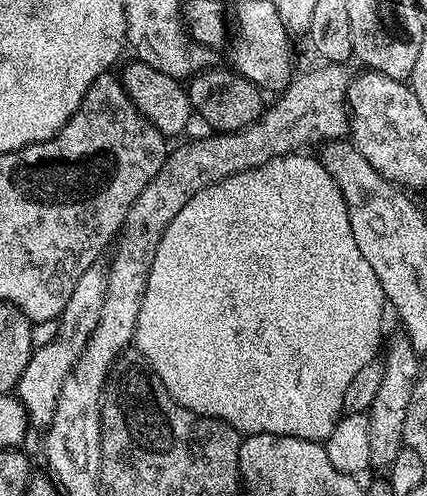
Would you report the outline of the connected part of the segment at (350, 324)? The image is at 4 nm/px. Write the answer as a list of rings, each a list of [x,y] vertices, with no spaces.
[[[309,154],[277,156],[263,166],[215,182],[192,196],[187,206],[171,218],[155,250],[155,262],[147,278],[137,319],[135,348],[145,356],[145,364],[161,379],[171,398],[195,414],[224,420],[245,436],[279,434],[325,442],[343,416],[343,398],[347,386],[351,386],[351,378],[355,378],[363,366],[378,359],[383,344],[381,319],[387,313],[387,301],[375,270],[371,270],[367,258],[363,258],[359,246],[355,246],[355,234],[351,234],[347,205],[343,202],[343,194],[339,194],[339,186],[335,186],[331,174],[327,174],[316,155],[305,155]]]

